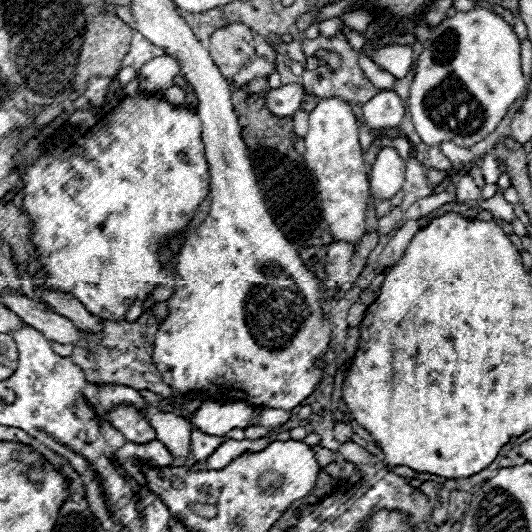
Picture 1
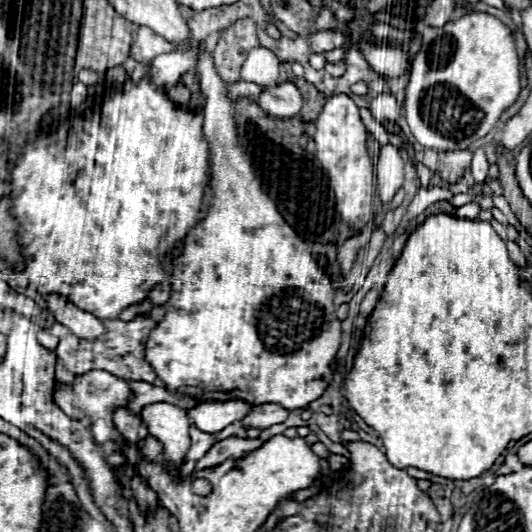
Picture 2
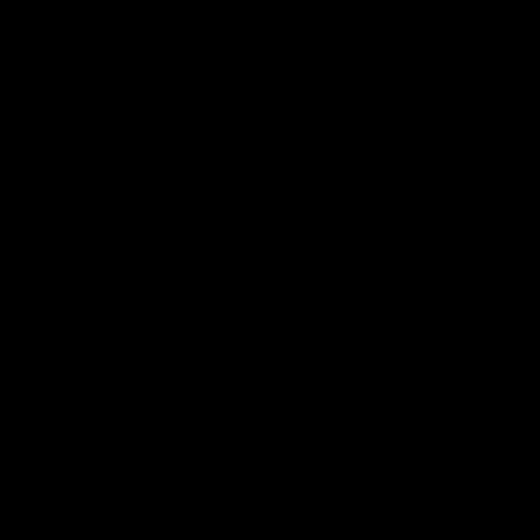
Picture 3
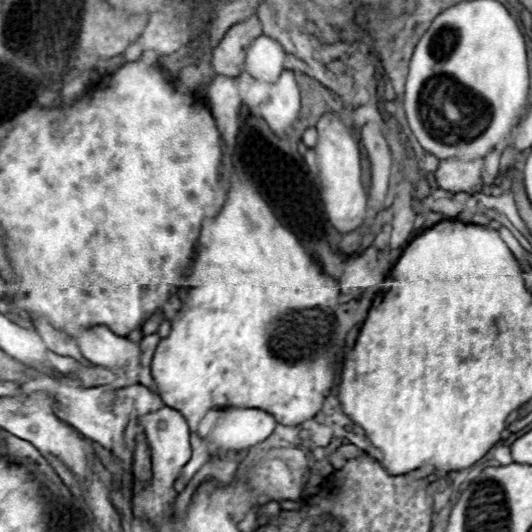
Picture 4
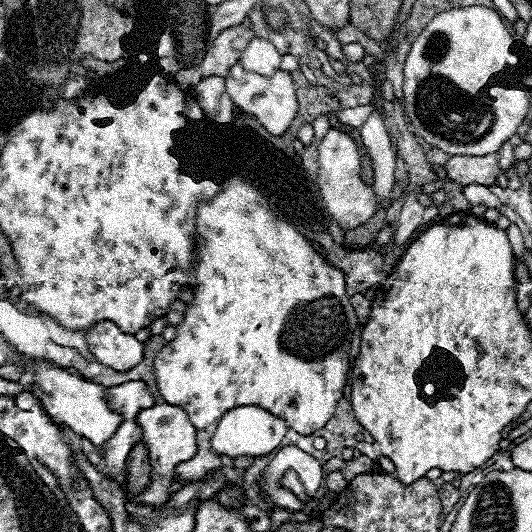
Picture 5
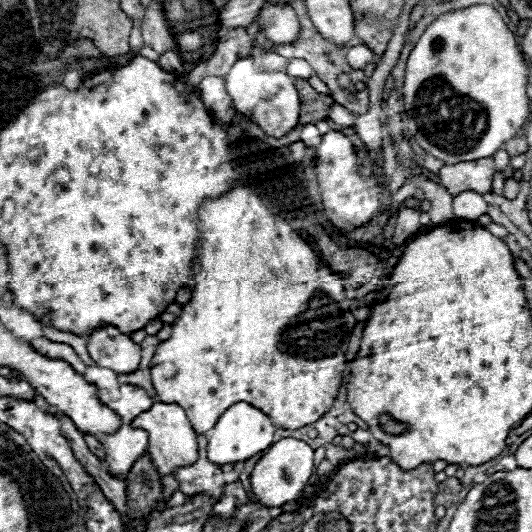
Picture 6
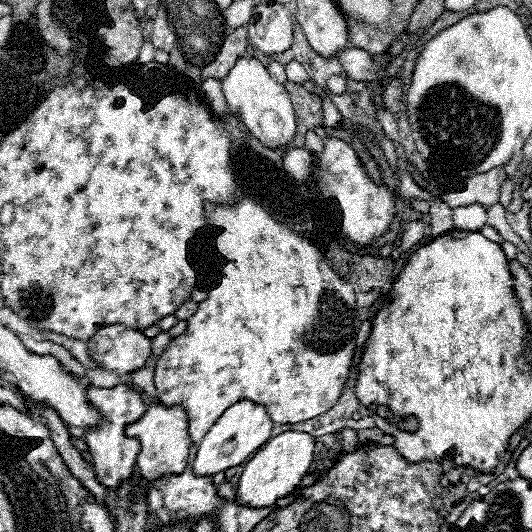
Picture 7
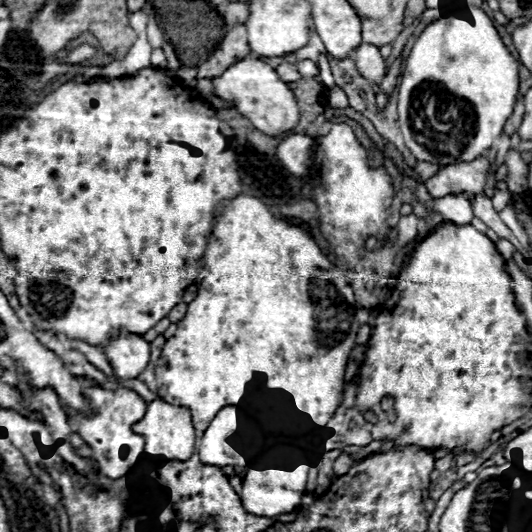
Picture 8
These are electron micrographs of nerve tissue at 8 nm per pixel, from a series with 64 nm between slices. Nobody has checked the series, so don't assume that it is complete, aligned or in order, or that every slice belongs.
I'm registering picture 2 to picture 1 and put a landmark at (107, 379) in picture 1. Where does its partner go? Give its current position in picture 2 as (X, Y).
(97, 371)

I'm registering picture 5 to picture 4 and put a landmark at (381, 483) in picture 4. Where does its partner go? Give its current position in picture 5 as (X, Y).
(391, 495)

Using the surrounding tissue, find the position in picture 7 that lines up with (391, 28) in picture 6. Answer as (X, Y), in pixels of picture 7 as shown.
(389, 30)

